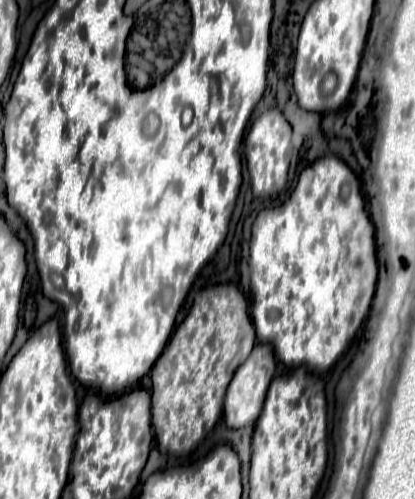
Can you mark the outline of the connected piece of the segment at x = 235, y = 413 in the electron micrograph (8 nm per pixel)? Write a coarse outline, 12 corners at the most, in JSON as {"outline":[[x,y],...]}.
{"outline":[[256,343],[224,399],[228,427],[256,423],[276,375],[274,349]]}

